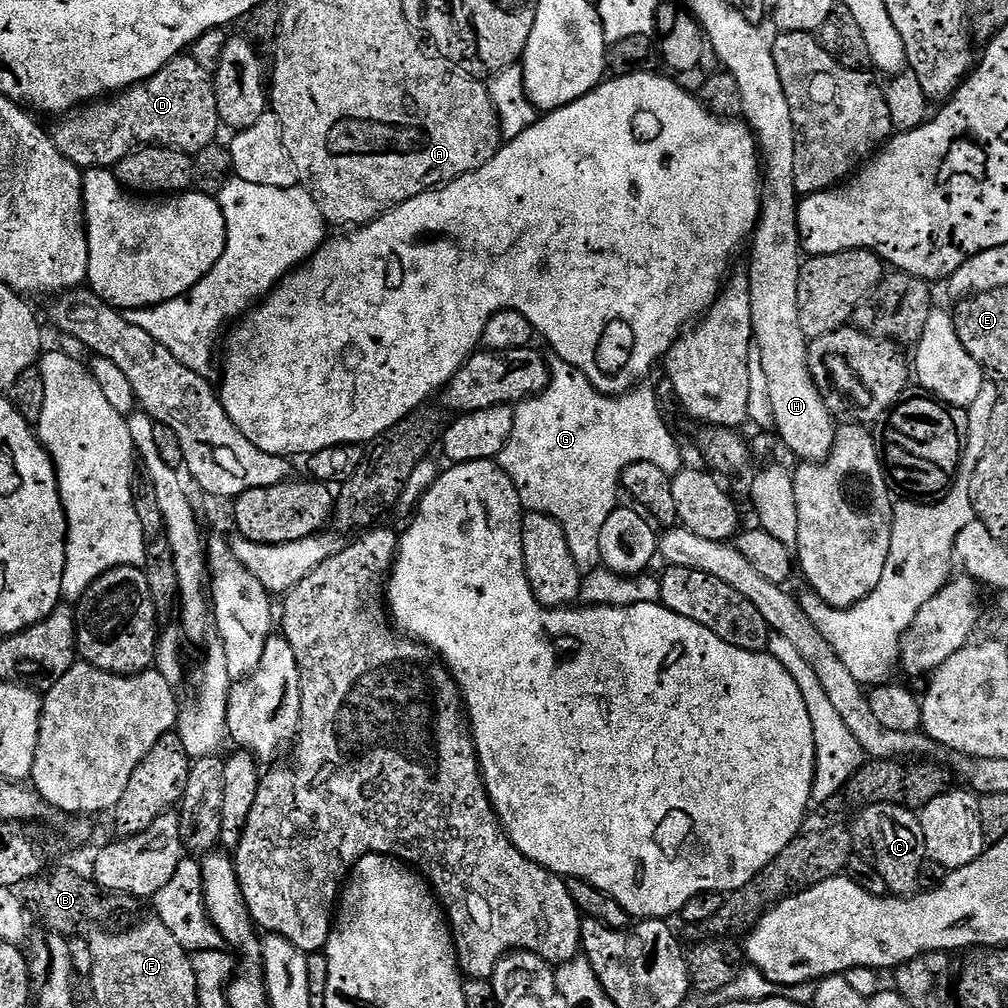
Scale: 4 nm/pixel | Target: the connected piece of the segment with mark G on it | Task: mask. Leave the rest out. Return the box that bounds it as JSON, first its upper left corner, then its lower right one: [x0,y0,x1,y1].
[498,358,681,573]

